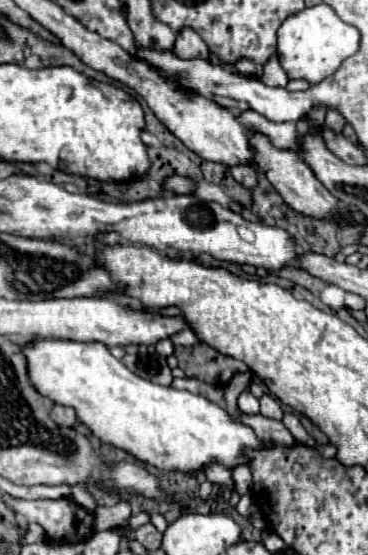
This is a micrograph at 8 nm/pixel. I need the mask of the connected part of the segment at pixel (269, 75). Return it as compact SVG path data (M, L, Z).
M276 54L264 64L264 74L262 74L260 80L262 80L266 86L282 86L282 88L284 88L284 86L288 84L288 76L286 76L286 72L282 70Z

